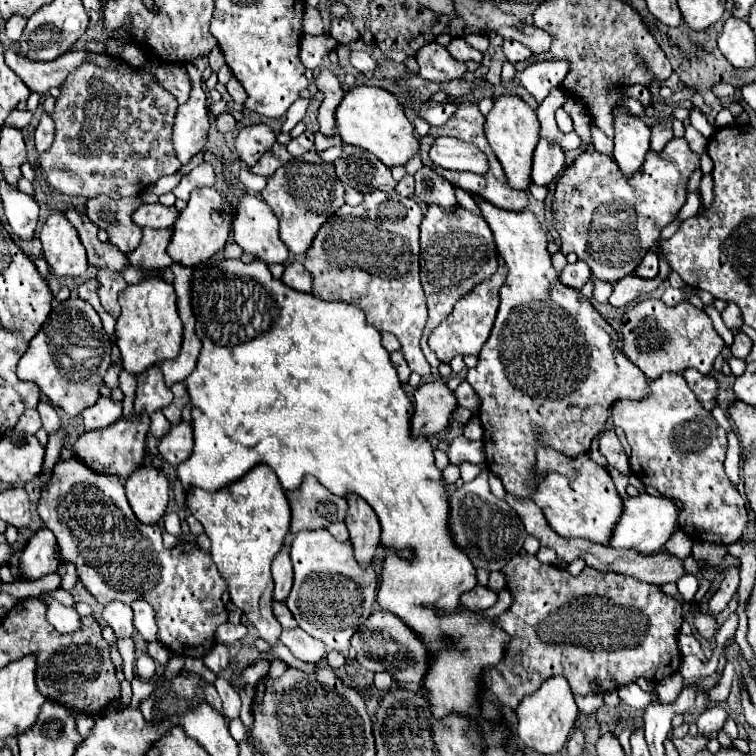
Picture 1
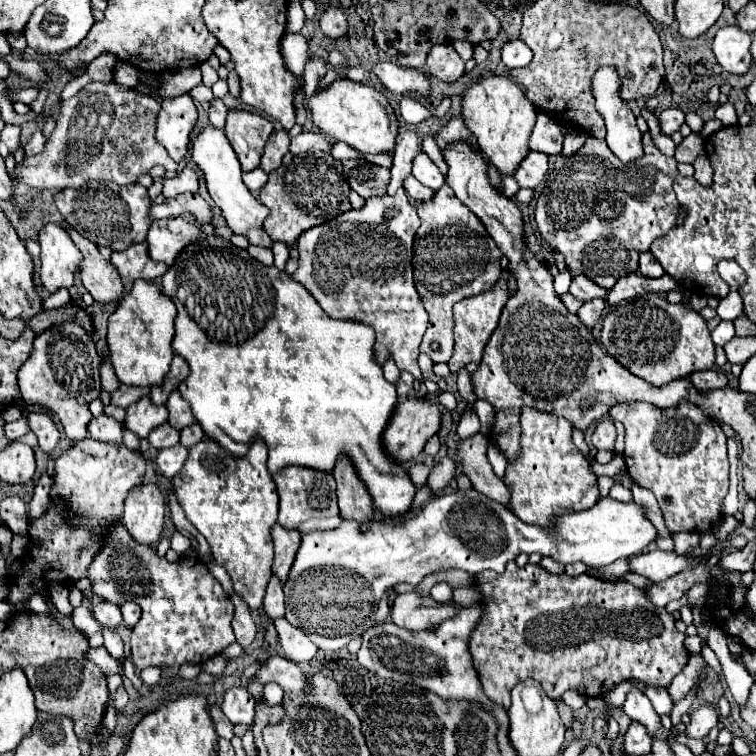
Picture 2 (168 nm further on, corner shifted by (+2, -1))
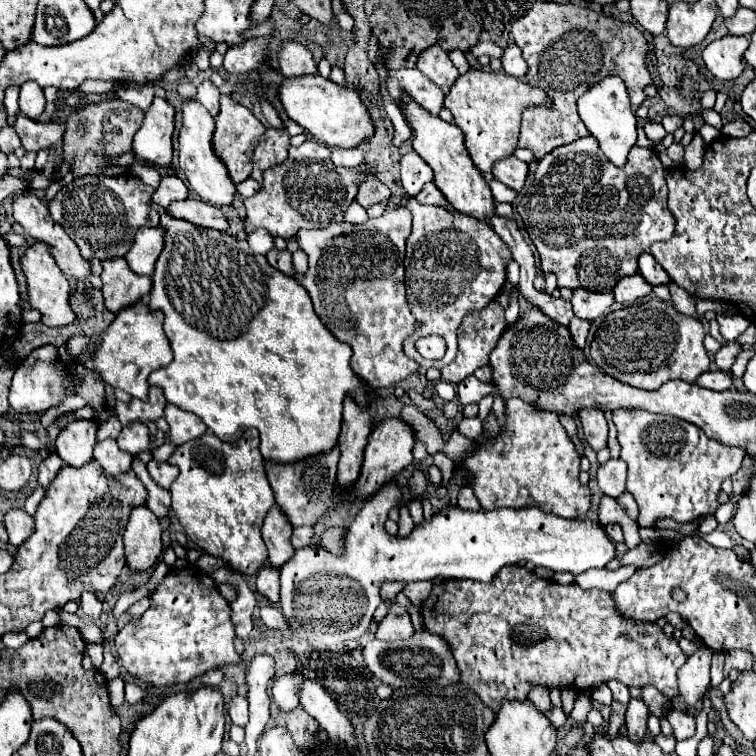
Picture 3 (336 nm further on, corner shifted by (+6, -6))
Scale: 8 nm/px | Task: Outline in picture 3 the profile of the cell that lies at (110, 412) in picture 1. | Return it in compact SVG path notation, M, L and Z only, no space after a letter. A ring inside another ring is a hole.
M104 440L98 442L94 448L94 460L104 468L108 476L120 476L130 470L132 466L132 456L128 452L122 452L116 444L116 440Z

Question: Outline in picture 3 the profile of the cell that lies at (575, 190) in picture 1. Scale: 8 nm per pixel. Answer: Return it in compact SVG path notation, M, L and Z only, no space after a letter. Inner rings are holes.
M594 136L554 148L542 160L538 160L532 182L528 180L518 192L516 210L522 216L530 240L538 248L542 274L554 274L560 288L584 288L590 292L612 292L620 278L636 274L638 256L648 252L654 242L670 240L676 226L676 220L666 206L668 188L664 174L666 168L658 160L656 152L638 146L630 150L628 162L622 168L616 168L602 154Z

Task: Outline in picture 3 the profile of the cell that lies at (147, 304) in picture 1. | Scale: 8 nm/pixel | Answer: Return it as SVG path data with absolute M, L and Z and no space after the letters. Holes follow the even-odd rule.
M138 302L134 308L124 308L118 312L96 344L86 344L84 336L76 336L66 342L66 348L72 358L80 360L88 370L94 370L102 382L110 384L112 388L120 388L142 402L148 396L150 372L170 364L172 360L172 348L162 330L162 312L150 312L142 302Z

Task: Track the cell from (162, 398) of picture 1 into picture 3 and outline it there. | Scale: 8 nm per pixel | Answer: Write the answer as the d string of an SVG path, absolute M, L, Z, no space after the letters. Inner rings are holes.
M134 422L134 424L126 426L126 428L120 432L120 436L116 438L116 442L118 442L118 446L120 446L124 452L136 456L138 452L150 448L148 436L150 436L148 426L146 426L146 424L138 424L138 422Z

